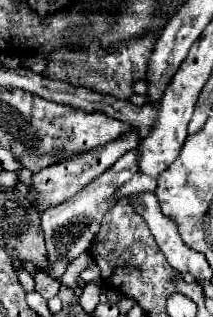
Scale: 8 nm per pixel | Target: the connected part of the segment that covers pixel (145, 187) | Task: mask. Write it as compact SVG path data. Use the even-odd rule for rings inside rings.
M135 174L117 194L115 194L115 198L119 200L119 198L123 198L123 196L127 196L127 194L131 194L131 192L155 192L155 186L157 186L157 182L155 182L155 178L149 178L147 174L143 176L143 174Z

